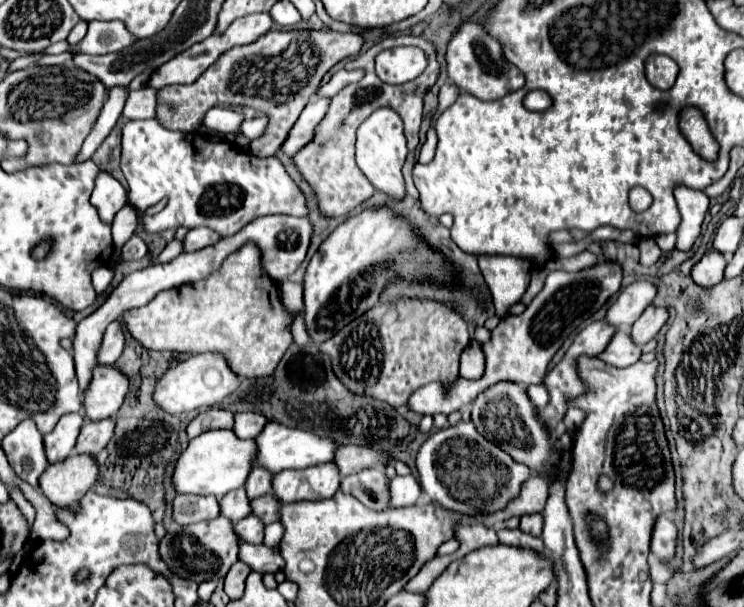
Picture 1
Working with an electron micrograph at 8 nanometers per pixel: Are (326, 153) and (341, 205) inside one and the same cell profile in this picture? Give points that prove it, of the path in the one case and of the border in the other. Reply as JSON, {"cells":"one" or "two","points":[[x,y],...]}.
{"cells":"one","points":[[336,197]]}

